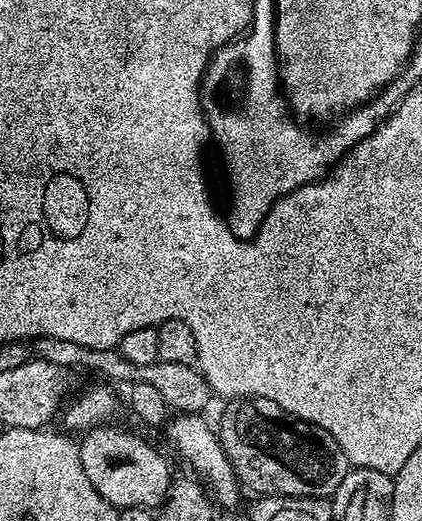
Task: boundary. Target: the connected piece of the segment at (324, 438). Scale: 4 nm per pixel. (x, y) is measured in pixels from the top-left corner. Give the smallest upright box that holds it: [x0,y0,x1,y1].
[218,397,348,499]

